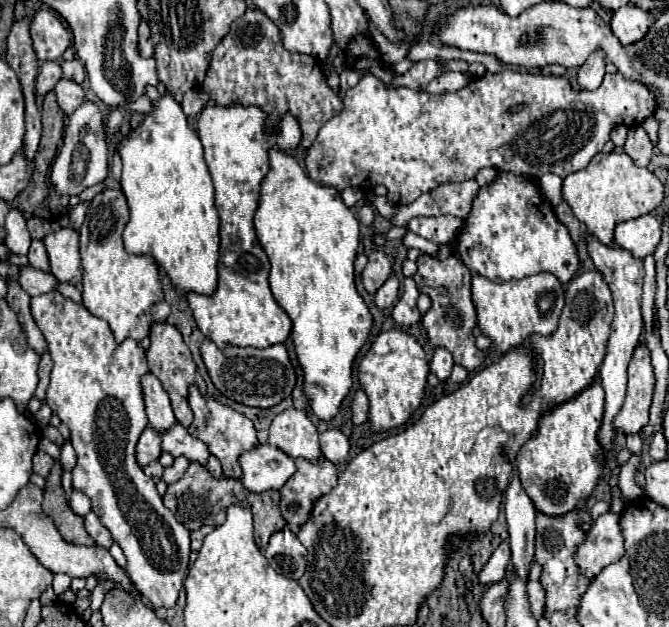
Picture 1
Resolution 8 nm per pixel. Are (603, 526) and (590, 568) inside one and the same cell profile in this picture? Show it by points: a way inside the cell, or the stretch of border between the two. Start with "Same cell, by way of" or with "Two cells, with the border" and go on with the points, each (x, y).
Same cell, by way of (595, 552), (589, 564)

